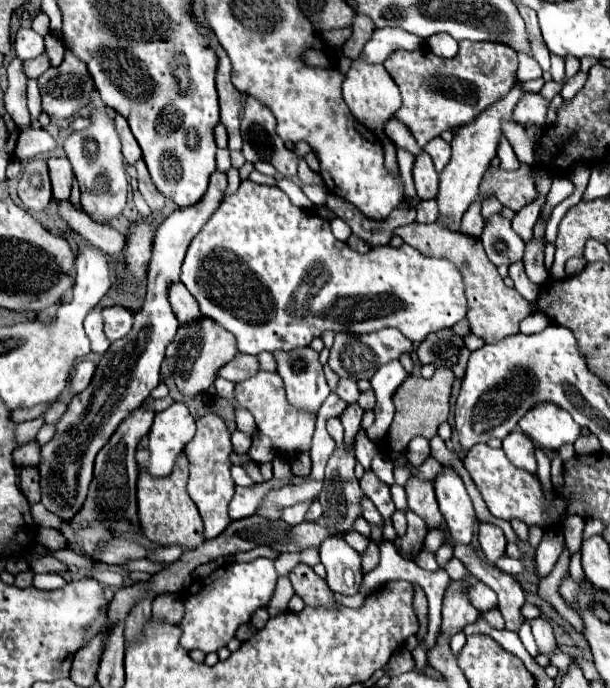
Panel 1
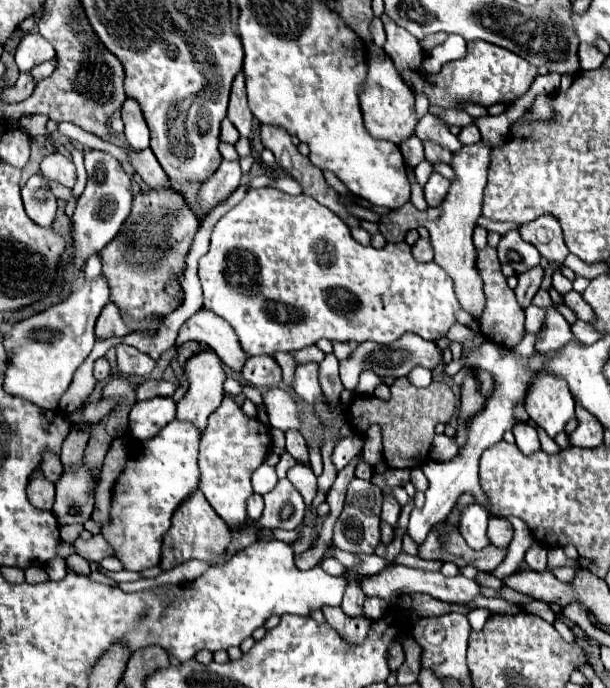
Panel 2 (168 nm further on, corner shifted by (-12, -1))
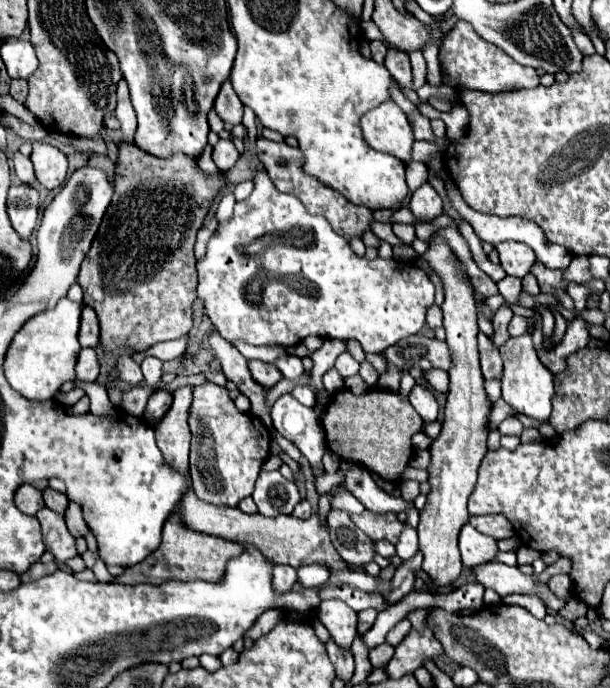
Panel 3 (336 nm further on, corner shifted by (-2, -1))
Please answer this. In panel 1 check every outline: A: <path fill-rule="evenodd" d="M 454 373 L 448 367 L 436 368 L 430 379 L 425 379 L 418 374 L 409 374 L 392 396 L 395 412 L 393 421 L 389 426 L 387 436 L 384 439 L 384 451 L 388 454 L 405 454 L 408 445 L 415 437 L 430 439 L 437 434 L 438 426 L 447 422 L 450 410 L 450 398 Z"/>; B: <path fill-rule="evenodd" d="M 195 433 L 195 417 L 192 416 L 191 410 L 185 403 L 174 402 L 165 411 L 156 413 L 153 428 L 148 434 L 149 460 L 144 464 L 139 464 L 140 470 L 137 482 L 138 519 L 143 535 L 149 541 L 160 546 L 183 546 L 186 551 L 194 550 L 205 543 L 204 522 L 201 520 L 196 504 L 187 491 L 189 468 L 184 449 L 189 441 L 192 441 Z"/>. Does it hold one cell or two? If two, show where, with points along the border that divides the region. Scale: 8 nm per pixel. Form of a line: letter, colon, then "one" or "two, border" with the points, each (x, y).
A: one
B: two, border (183, 452), (175, 459), (171, 472), (165, 476), (151, 476), (142, 468), (140, 469)

